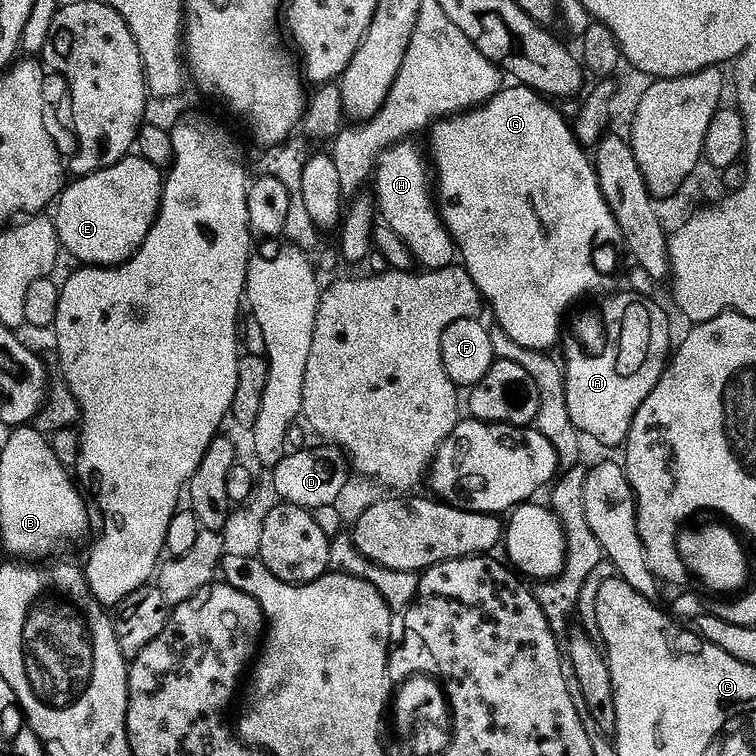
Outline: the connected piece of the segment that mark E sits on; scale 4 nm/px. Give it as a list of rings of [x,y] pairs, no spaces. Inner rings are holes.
[[[130,154],[114,166],[73,179],[60,193],[54,208],[61,249],[84,266],[115,268],[124,264],[146,242],[163,193],[161,169],[139,154]]]

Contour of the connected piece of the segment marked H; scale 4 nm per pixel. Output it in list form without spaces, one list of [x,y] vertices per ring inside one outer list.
[[[401,142],[381,153],[379,163],[374,171],[374,183],[376,182],[374,200],[378,205],[379,215],[382,217],[382,220],[389,224],[385,225],[390,229],[392,235],[400,238],[402,242],[406,242],[406,246],[412,251],[413,257],[419,263],[421,260],[425,269],[447,268],[454,260],[454,241],[451,234],[448,233],[448,228],[443,220],[440,219],[440,213],[437,205],[434,203],[434,192],[430,187],[429,165],[426,163],[425,157],[424,160],[420,157],[419,150],[410,143],[412,142]]]

